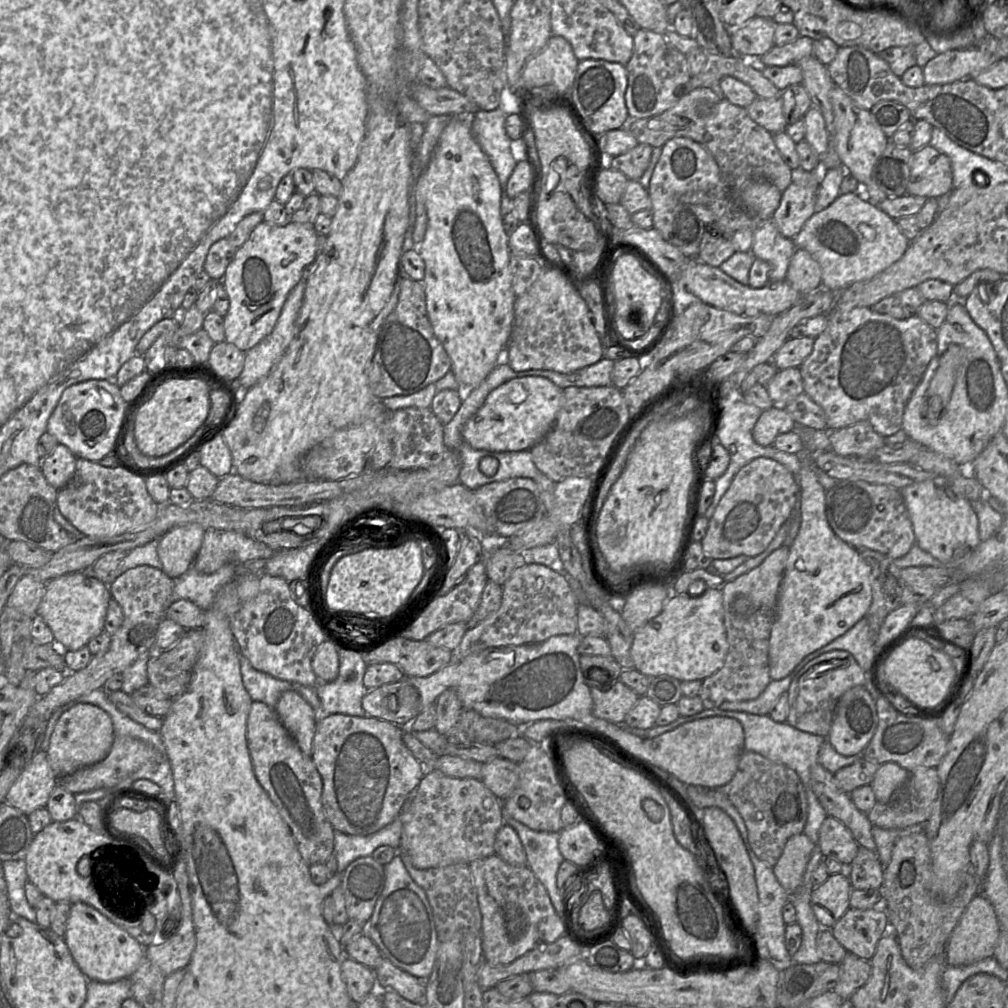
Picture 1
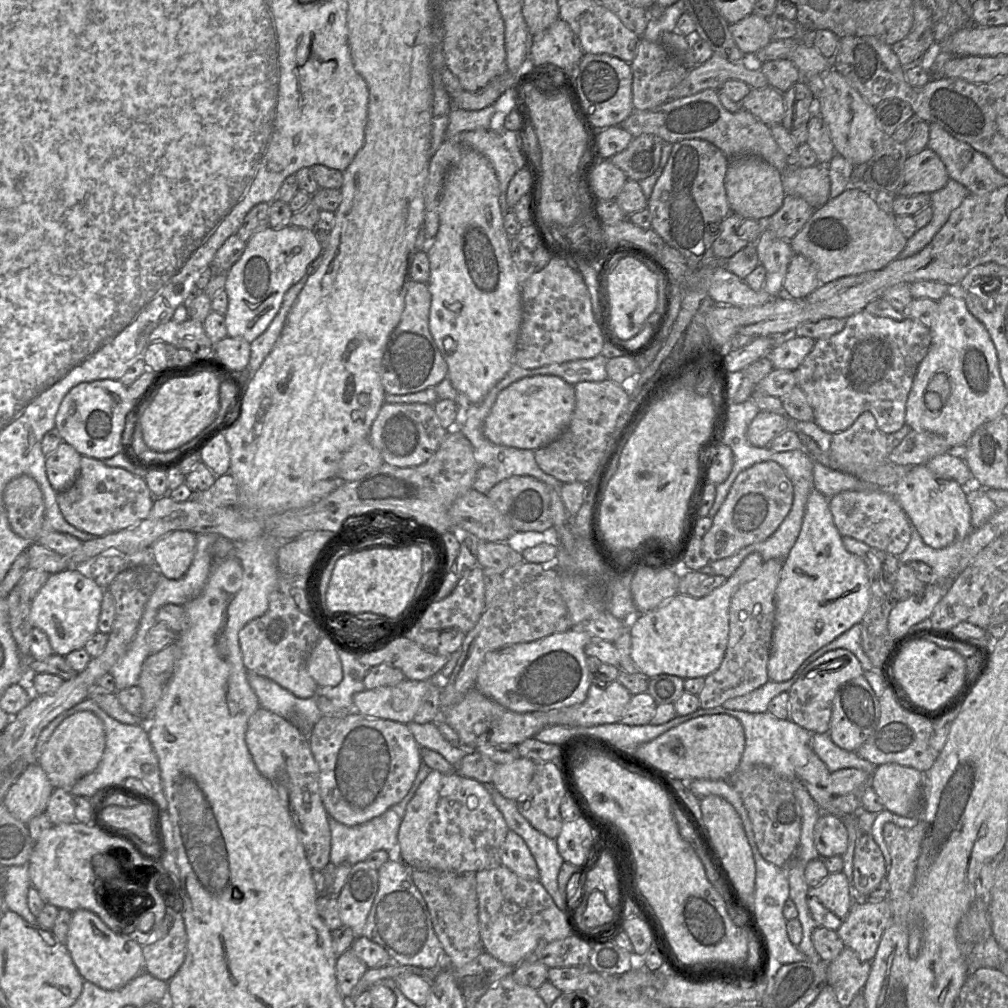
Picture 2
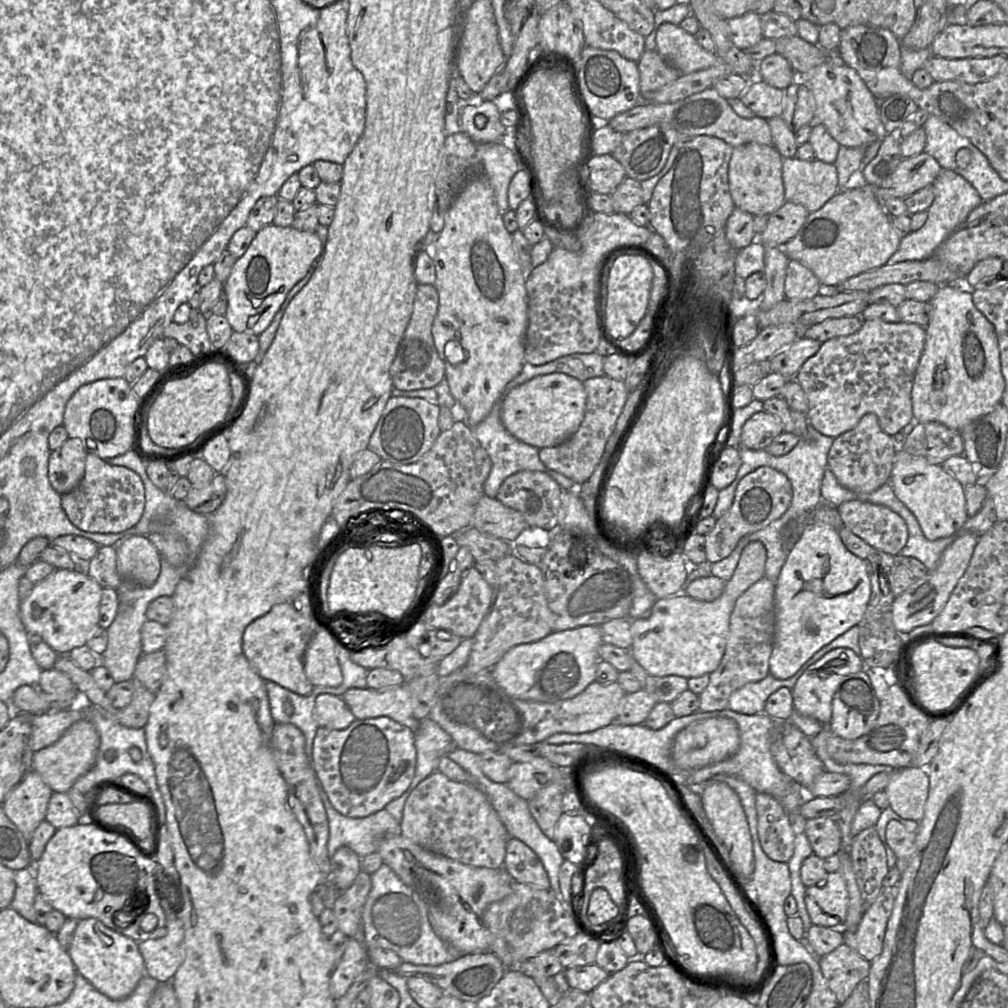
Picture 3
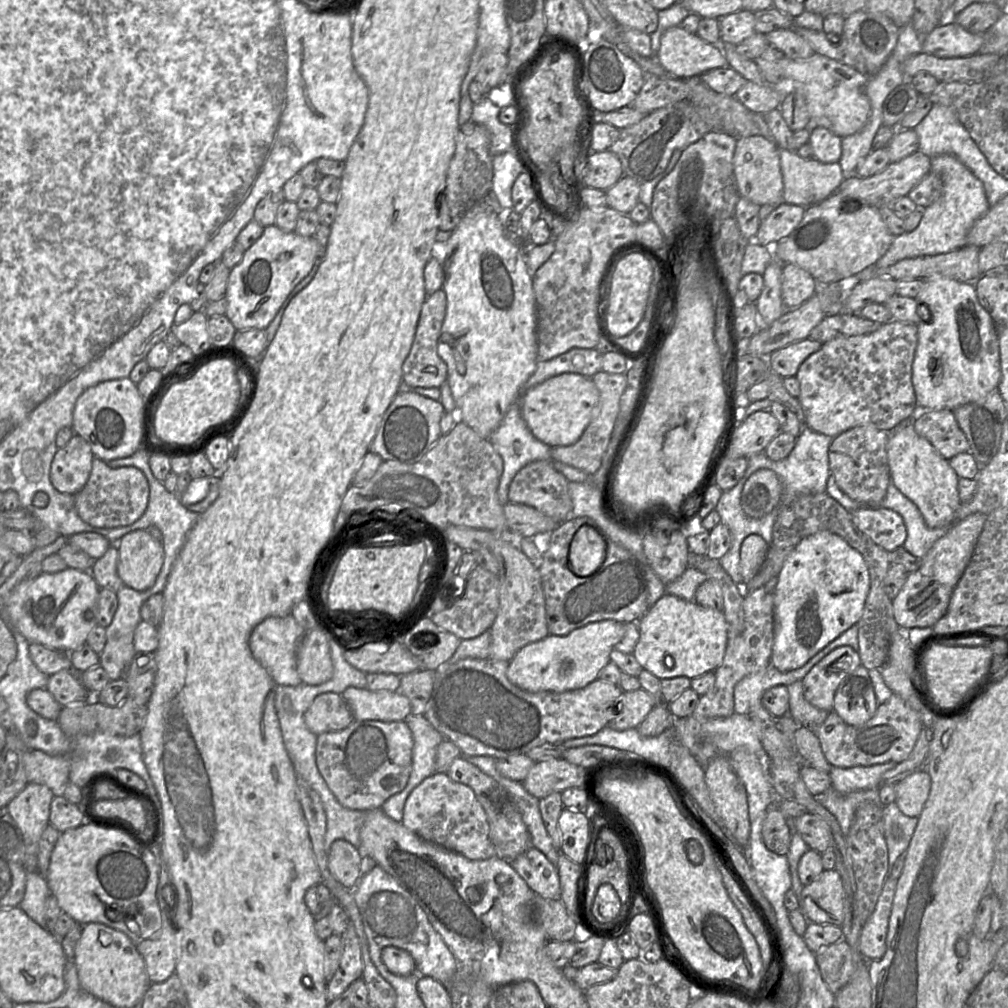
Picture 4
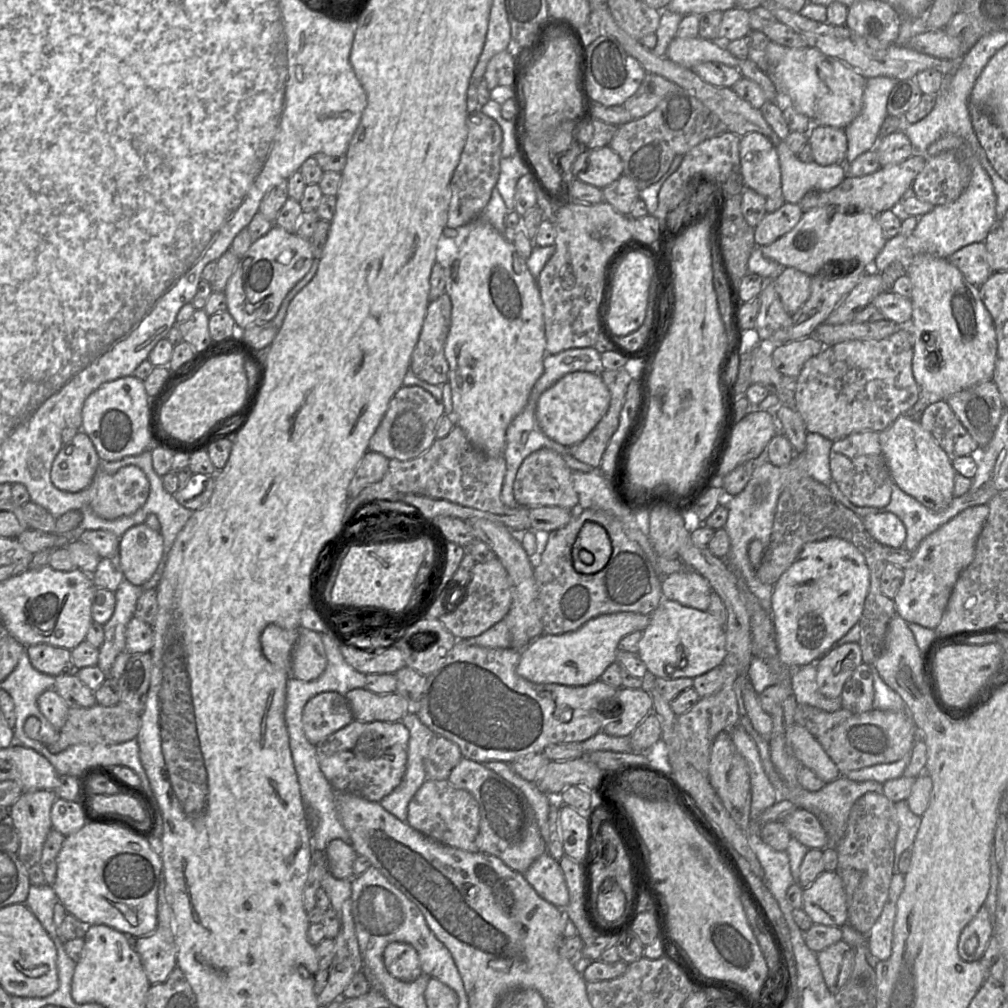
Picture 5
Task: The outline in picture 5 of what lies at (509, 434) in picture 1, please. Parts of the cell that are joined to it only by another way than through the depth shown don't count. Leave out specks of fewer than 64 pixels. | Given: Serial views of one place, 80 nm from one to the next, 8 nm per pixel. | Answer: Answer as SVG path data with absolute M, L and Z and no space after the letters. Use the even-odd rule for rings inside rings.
M576 371L564 375L539 397L536 418L550 439L564 446L573 446L586 438L606 414L611 395L600 374Z

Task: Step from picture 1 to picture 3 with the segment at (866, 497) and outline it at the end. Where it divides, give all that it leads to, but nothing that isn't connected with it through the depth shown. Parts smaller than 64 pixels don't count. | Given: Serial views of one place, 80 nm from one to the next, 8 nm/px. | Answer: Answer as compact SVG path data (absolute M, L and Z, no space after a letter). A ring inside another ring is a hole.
M851 500L837 510L845 527L875 549L897 556L907 543L905 521L886 506Z

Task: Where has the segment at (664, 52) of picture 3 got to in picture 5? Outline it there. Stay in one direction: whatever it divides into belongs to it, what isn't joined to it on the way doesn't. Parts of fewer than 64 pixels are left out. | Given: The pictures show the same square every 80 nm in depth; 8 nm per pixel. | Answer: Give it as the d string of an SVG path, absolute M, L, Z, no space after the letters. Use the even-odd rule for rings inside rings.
M699 36L691 38L674 37L665 55L674 63L692 69L702 62L719 62L729 67L738 67L740 59L733 56L724 44Z

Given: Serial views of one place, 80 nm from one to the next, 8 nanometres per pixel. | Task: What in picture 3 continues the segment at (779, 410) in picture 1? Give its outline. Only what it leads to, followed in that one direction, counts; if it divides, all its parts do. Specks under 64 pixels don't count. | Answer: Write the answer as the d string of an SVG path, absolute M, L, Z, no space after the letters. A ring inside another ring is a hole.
M760 411L745 422L741 445L751 450L765 450L783 432L782 423L776 416L767 411Z

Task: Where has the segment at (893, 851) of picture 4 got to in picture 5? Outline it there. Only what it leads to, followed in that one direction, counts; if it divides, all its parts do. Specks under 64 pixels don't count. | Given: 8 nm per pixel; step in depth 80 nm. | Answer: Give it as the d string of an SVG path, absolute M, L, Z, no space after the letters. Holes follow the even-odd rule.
M901 800L894 804L899 830L895 842L893 873L895 866L898 866L898 860L901 855L914 844L921 825L921 816L915 815L910 810L907 800Z

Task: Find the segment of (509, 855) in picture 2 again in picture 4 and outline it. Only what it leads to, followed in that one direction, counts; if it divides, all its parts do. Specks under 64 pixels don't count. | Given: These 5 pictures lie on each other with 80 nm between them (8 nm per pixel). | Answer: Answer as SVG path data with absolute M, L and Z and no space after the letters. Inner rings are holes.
M531 847L510 862L514 870L536 894L545 899L559 899L558 868L538 849Z

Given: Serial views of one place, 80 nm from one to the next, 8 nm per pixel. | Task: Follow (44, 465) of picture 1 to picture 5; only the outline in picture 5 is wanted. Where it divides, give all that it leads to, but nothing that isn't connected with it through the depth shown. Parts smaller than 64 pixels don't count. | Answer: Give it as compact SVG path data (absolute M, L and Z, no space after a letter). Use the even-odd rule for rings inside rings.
M79 430L71 442L63 444L51 468L51 482L60 490L76 493L87 487L100 459L88 435Z

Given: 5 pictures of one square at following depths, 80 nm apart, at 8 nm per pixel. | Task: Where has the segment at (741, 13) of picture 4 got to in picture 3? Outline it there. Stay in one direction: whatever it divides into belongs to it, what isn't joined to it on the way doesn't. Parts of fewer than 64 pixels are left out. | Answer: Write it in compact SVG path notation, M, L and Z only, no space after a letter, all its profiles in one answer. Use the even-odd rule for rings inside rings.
M753 11L727 19L726 23L729 28L730 39L741 50L754 46L763 37L760 15Z

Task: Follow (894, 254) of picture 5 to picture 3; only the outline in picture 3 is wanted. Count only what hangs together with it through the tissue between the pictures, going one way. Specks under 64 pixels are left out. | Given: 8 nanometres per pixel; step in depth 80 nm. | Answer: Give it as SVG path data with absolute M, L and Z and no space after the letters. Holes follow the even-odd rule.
M941 167L933 185L934 200L928 208L925 224L916 231L911 231L901 238L899 248L887 261L887 264L906 260L923 260L934 255L936 249L966 221L970 212L978 207L982 198L978 191L961 175Z

